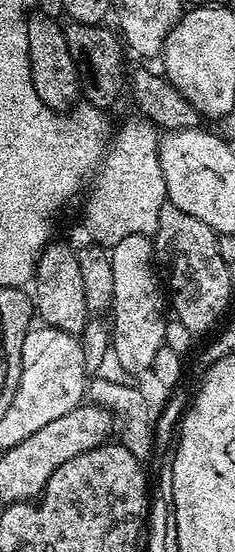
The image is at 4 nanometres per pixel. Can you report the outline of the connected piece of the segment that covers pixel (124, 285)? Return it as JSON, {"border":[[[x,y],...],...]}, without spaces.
{"border":[[[127,235],[111,247],[110,258],[114,271],[114,298],[110,309],[112,358],[130,374],[147,373],[156,352],[165,345],[165,326],[168,321],[155,249],[149,237]]]}

